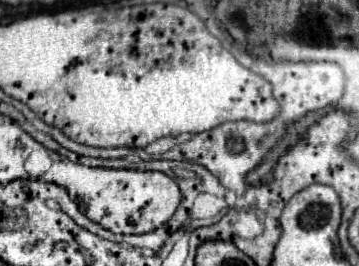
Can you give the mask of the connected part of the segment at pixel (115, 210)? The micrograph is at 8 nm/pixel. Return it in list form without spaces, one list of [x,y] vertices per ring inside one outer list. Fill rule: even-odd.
[[[54,161],[50,171],[46,171],[42,177],[42,181],[46,183],[56,183],[60,187],[64,187],[68,191],[68,195],[78,201],[82,199],[80,205],[84,205],[84,215],[102,225],[104,229],[112,231],[112,233],[122,233],[122,235],[142,235],[142,233],[150,233],[158,227],[162,227],[178,209],[180,203],[180,189],[176,185],[176,181],[172,177],[168,177],[166,173],[160,171],[128,171],[128,169],[92,169],[92,167],[84,167],[84,165],[74,165],[72,161]]]

